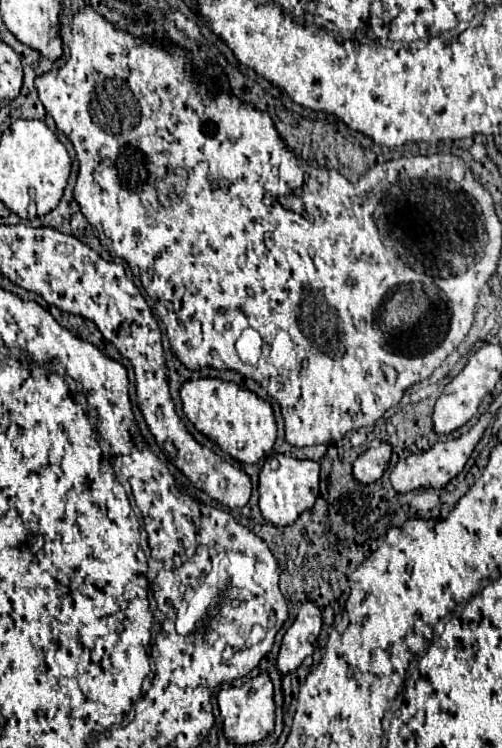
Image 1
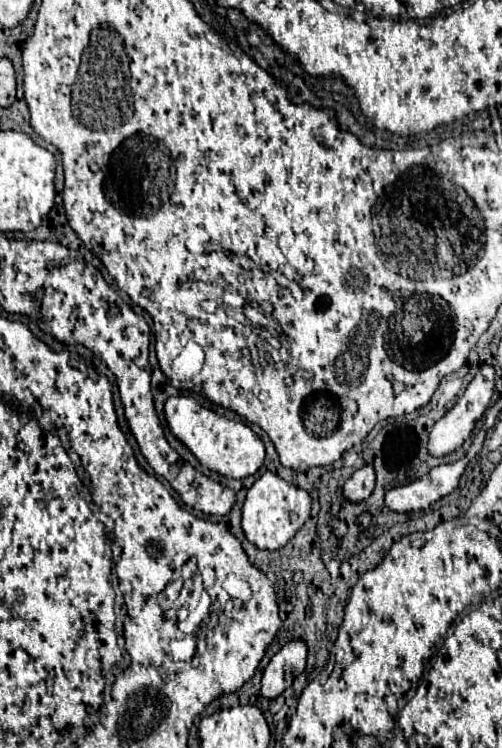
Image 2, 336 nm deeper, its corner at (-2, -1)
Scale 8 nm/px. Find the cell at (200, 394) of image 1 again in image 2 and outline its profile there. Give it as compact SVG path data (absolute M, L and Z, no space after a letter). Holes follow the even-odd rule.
M171 396L165 402L165 420L173 436L181 440L203 466L221 476L247 478L255 474L265 460L265 446L249 426L205 410L189 396Z

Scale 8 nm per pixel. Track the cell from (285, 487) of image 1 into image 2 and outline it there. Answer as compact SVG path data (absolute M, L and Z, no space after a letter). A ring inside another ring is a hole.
M263 472L255 480L255 484L247 490L241 526L243 526L245 538L253 546L257 546L259 550L271 550L273 552L273 550L283 548L297 534L297 530L305 524L309 514L311 514L311 496L305 490L287 484L281 476L277 476L273 472ZM289 512L297 514L295 522L289 520Z

